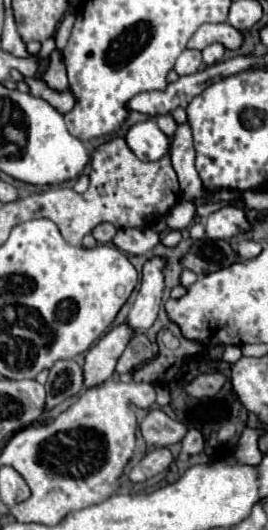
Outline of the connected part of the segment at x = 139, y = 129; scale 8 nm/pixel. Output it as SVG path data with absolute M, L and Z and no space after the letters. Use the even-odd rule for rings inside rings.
M155 120L133 124L125 136L125 142L131 152L143 162L159 160L163 154L169 152L169 138L157 128Z

